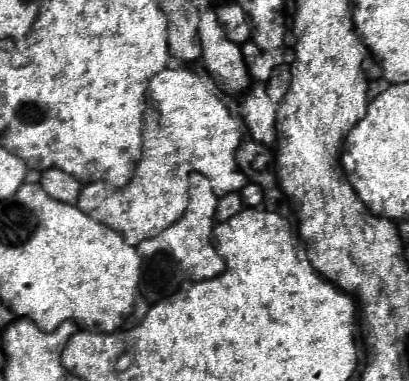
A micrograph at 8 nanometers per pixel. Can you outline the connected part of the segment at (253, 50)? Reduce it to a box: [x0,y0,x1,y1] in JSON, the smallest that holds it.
[240,38,260,66]

